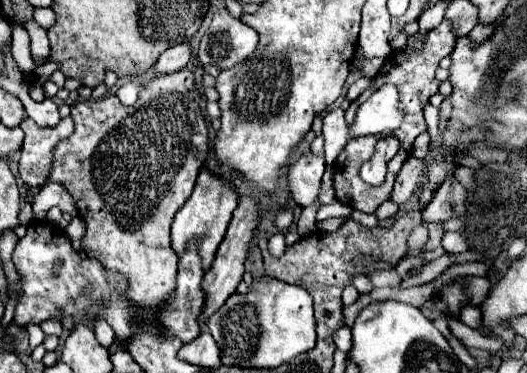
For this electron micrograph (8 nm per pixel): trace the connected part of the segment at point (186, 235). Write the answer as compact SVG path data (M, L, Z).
M201 168L191 198L187 198L187 202L177 212L177 216L173 220L173 226L171 226L171 238L173 238L175 252L181 256L181 252L185 252L187 240L195 238L195 240L199 240L199 256L203 258L203 268L211 266L211 262L215 258L215 252L217 252L221 240L225 238L225 232L227 232L229 222L231 222L233 210L237 208L237 200L239 200L237 190L229 182L211 174L207 168Z

